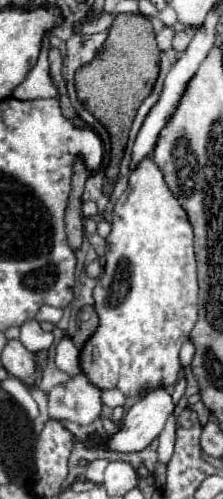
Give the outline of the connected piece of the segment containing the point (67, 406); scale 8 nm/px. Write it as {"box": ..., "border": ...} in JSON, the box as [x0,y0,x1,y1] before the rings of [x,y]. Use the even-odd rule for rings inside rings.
{"box":[48,373,102,425],"border":[[[84,373],[68,379],[64,385],[54,387],[48,395],[48,411],[52,419],[90,425],[102,415],[100,389],[90,383]]]}

